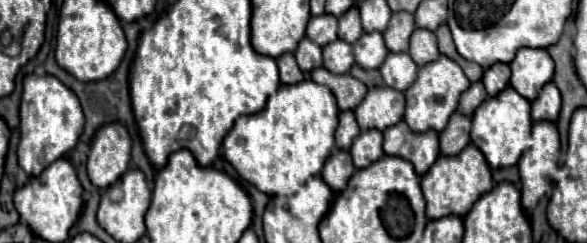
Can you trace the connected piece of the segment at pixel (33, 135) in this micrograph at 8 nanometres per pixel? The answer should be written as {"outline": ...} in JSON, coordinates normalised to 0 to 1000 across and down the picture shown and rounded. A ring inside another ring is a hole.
{"outline":[[[48,305],[41,321],[34,453],[34,584],[31,584],[31,675],[48,724],[65,724],[92,658],[112,642],[133,584],[143,519],[143,469],[133,403],[112,362],[95,313]]]}

